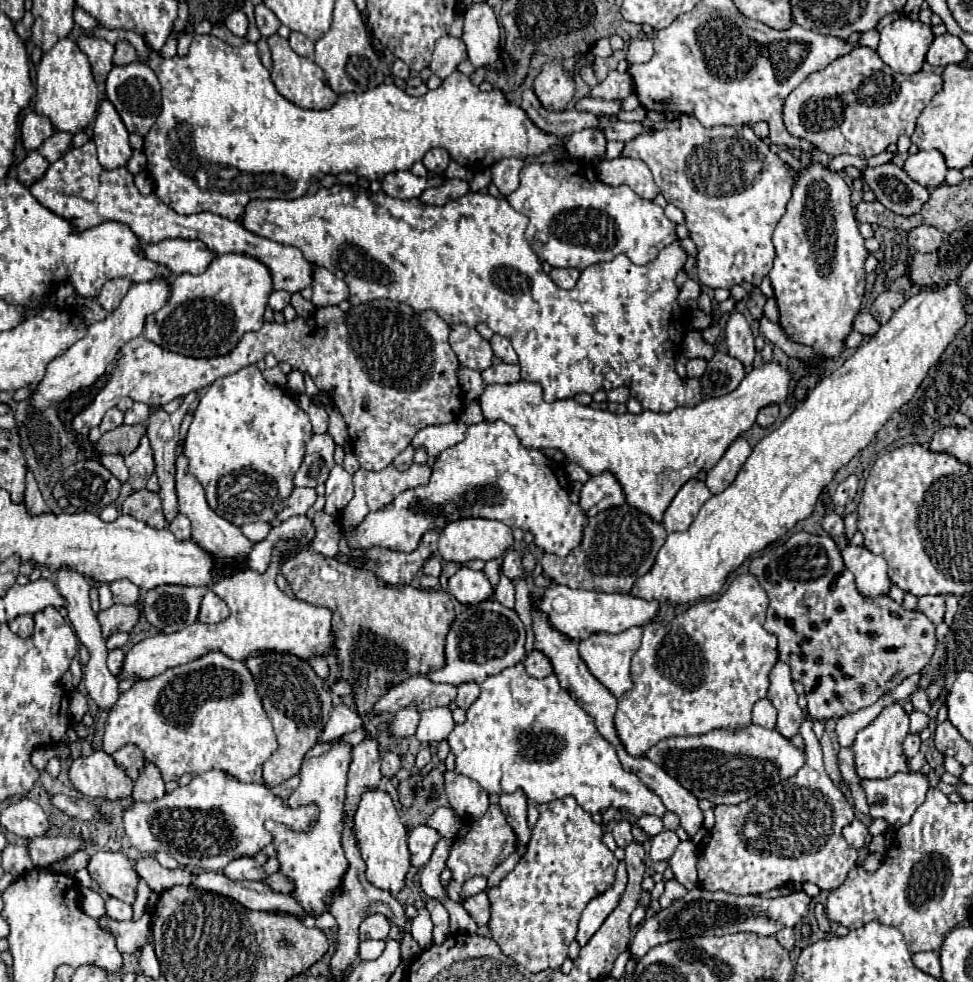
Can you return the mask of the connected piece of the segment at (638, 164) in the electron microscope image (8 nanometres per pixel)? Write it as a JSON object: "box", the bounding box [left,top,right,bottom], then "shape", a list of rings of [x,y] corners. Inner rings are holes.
{"box":[598,156,660,200],"shape":[[[622,156],[614,160],[604,160],[598,166],[598,178],[608,186],[626,184],[644,200],[654,200],[656,194],[660,192],[658,186],[654,184],[650,168],[642,160]]]}

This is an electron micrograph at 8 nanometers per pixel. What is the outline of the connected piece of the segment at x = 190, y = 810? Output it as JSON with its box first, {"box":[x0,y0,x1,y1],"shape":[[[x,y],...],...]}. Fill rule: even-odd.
{"box":[124,770,318,870],"shape":[[[208,770],[188,786],[178,786],[150,804],[134,802],[124,812],[124,830],[130,844],[140,852],[166,852],[188,870],[224,870],[232,860],[256,856],[274,836],[264,828],[266,820],[304,832],[318,820],[316,804],[290,808],[286,798],[272,794],[266,784],[244,784],[228,778],[222,770]]]}

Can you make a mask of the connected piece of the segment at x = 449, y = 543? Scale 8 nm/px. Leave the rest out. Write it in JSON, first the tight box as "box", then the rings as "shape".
{"box":[438,518,514,564],"shape":[[[464,518],[458,522],[450,522],[450,526],[446,526],[446,530],[442,530],[440,538],[438,538],[438,554],[448,560],[448,562],[456,562],[456,564],[466,564],[470,560],[494,560],[504,556],[514,544],[514,536],[512,536],[512,528],[508,528],[502,522],[494,522],[494,520],[484,520],[484,518]]]}

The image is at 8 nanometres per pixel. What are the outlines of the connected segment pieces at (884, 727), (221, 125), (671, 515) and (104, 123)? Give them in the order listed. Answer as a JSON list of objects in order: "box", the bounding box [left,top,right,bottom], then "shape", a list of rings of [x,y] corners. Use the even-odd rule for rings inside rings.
[{"box":[852,702,910,778],"shape":[[[894,702],[886,706],[876,720],[872,720],[866,728],[862,728],[856,734],[856,740],[852,744],[854,750],[854,762],[856,762],[856,774],[860,778],[890,778],[896,772],[910,772],[908,768],[908,756],[904,754],[904,738],[910,732],[910,720],[904,712],[900,702]]]},{"box":[144,36,570,220],"shape":[[[194,36],[192,40],[192,46],[190,46],[190,52],[188,56],[180,58],[180,56],[174,56],[170,60],[164,60],[158,52],[152,52],[150,50],[150,60],[148,60],[148,66],[156,72],[158,80],[160,80],[160,86],[162,86],[162,112],[156,120],[156,124],[150,128],[150,132],[144,136],[144,154],[148,158],[148,172],[150,172],[150,178],[154,182],[154,192],[158,194],[158,198],[162,202],[166,202],[174,212],[178,214],[198,214],[198,212],[212,212],[212,214],[218,214],[222,218],[228,218],[228,220],[240,220],[244,216],[244,210],[246,210],[246,204],[250,200],[268,200],[268,198],[286,198],[286,200],[292,200],[292,198],[300,198],[306,194],[308,186],[312,182],[318,182],[322,180],[326,174],[340,174],[340,172],[354,172],[356,176],[362,176],[362,178],[368,178],[368,180],[382,180],[386,174],[394,172],[394,170],[410,170],[414,162],[422,160],[424,154],[432,148],[444,148],[448,150],[450,158],[454,162],[458,162],[460,166],[464,168],[474,168],[474,172],[478,170],[484,170],[484,168],[490,168],[494,162],[502,160],[502,158],[528,158],[528,156],[540,156],[544,152],[548,152],[552,146],[566,146],[566,142],[570,140],[570,136],[556,136],[556,134],[548,134],[544,130],[540,130],[530,118],[528,114],[520,108],[520,106],[514,106],[510,104],[504,94],[494,88],[490,92],[482,92],[478,86],[474,86],[468,76],[464,76],[462,72],[452,72],[440,88],[436,90],[428,90],[428,94],[424,96],[408,96],[404,90],[400,90],[398,86],[394,84],[380,84],[372,90],[366,90],[362,94],[356,94],[356,92],[350,92],[350,94],[340,94],[338,96],[338,102],[328,108],[328,110],[306,110],[306,108],[298,108],[294,106],[290,100],[286,100],[284,96],[280,96],[270,80],[270,72],[262,66],[260,58],[258,58],[258,50],[256,50],[256,44],[244,44],[242,48],[234,48],[234,46],[228,46],[226,42],[218,40],[216,36]]]},{"box":[662,478,712,534],"shape":[[[692,478],[688,480],[680,492],[676,494],[676,498],[672,500],[672,504],[668,506],[666,514],[664,514],[664,520],[662,520],[662,526],[664,530],[670,534],[670,532],[682,532],[682,530],[688,530],[692,520],[696,518],[700,506],[710,500],[712,494],[710,490],[706,488],[704,482]]]},{"box":[92,100,132,170],"shape":[[[104,100],[98,108],[92,140],[98,148],[98,162],[104,170],[116,170],[120,166],[126,166],[132,156],[128,130],[122,124],[116,108],[108,100]]]}]

